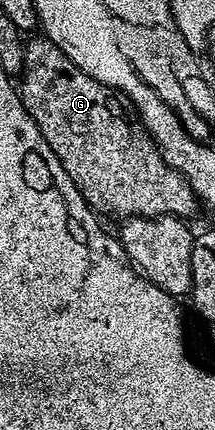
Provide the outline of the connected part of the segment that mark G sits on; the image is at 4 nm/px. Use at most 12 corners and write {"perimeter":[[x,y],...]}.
{"perimeter":[[46,36],[17,91],[87,205],[191,218],[191,181]]}

